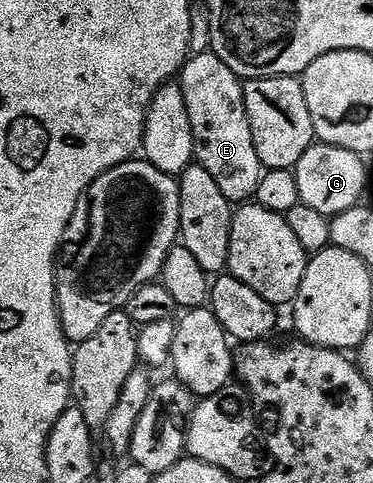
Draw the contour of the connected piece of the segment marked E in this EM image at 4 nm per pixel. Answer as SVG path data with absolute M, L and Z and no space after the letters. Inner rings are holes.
M205 51L206 53L195 52L193 56L187 60L183 65L180 74L180 84L184 91L184 103L188 103L188 119L192 119L192 135L194 136L194 160L197 164L202 165L208 174L212 175L212 178L216 179L216 184L220 187L220 192L224 194L231 203L246 203L251 200L257 194L258 184L262 178L264 172L262 164L260 163L260 155L256 155L256 143L252 143L252 127L248 123L248 111L246 110L246 104L244 103L244 91L242 86L244 84L243 78L238 77L232 71L232 67L228 67L228 63L224 63L224 59L220 59L213 51Z

